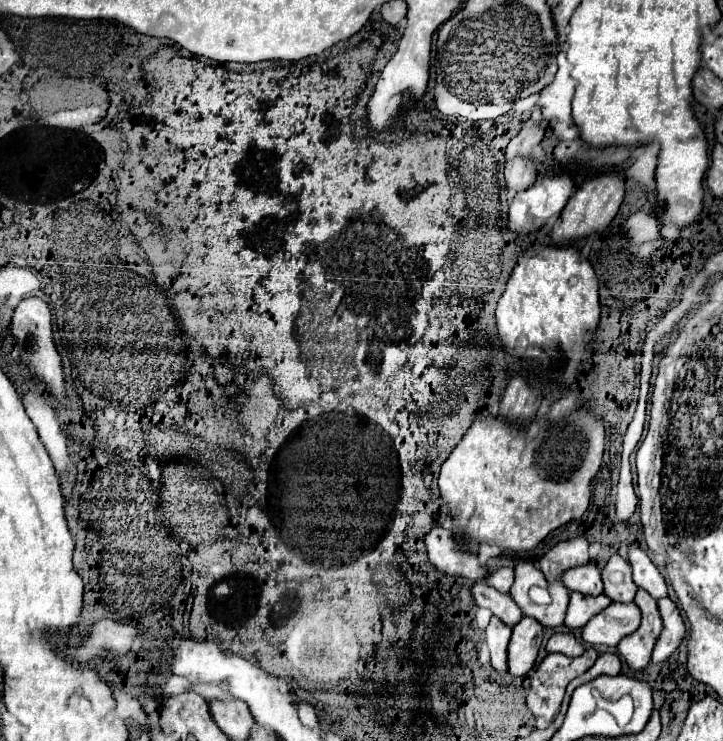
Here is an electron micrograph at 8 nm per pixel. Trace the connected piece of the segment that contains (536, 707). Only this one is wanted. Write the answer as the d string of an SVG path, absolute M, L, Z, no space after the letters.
M586 649L580 657L568 657L562 653L548 653L532 675L532 687L526 697L530 711L536 717L554 721L560 703L566 693L566 685L582 675L598 659L596 649Z

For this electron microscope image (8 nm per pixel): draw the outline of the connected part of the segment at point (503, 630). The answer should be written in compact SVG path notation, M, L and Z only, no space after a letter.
M498 617L490 619L490 625L486 627L486 643L492 657L492 667L498 673L508 673L508 643L510 643L512 627L502 623Z

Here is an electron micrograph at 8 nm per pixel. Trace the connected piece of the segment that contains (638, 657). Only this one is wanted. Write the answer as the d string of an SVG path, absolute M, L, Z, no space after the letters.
M638 589L636 597L634 597L634 603L642 611L642 625L632 635L624 637L618 643L618 653L620 653L620 657L626 659L626 663L632 669L638 671L638 669L644 669L650 663L652 649L658 641L658 635L664 629L664 623L662 623L658 605L650 597L650 593L646 593L644 589Z

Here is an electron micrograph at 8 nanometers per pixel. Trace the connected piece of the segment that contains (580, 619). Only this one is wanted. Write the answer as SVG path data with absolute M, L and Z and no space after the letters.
M570 593L570 605L566 613L564 625L570 629L582 629L594 615L602 613L612 603L610 597L602 595L582 595L582 593Z

